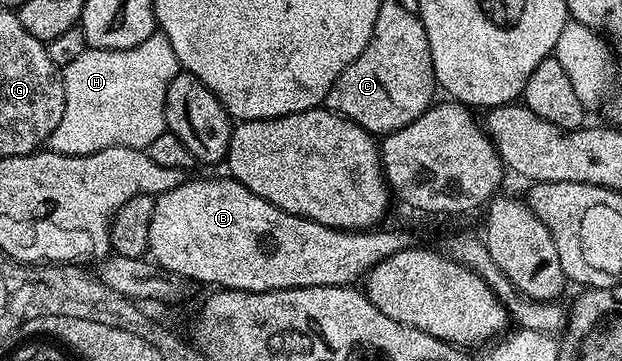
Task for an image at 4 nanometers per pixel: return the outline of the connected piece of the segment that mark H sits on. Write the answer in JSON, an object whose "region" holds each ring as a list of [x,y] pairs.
{"region":[[[159,30],[150,34],[146,42],[126,50],[88,47],[75,62],[70,62],[70,66],[62,69],[66,89],[62,122],[58,122],[54,134],[50,134],[47,147],[58,154],[71,156],[94,154],[114,146],[147,150],[150,142],[154,142],[154,138],[166,130],[166,89],[181,71],[174,46],[170,46],[170,38],[166,38],[166,34]]]}

